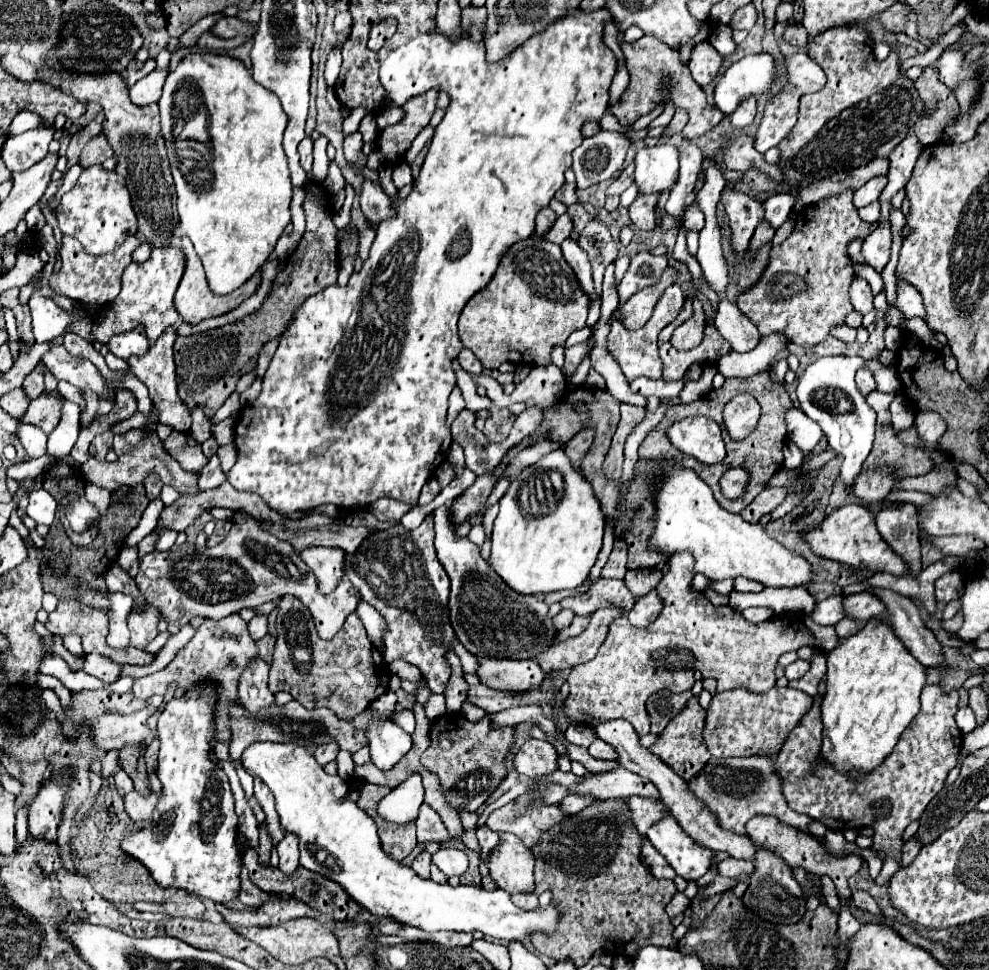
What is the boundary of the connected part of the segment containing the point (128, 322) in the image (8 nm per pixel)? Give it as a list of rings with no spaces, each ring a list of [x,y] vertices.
[[[168,246],[168,248],[154,248],[152,256],[144,264],[132,262],[122,274],[122,292],[118,298],[102,312],[98,322],[92,326],[92,334],[100,342],[108,342],[114,334],[122,334],[132,330],[138,324],[144,324],[150,344],[154,344],[168,326],[174,326],[180,318],[174,310],[174,294],[184,274],[184,254],[182,250]]]

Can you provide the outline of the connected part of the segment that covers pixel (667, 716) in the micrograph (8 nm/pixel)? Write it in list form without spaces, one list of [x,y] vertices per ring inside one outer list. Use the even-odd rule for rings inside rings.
[[[660,690],[658,694],[652,694],[646,702],[646,710],[650,716],[650,732],[660,734],[666,724],[686,706],[686,702],[692,698],[692,692],[686,690],[682,694],[674,694],[670,690]]]

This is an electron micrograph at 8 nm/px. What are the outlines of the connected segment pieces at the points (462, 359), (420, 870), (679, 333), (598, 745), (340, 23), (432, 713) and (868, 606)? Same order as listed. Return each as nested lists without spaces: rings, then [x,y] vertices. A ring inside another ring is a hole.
[[[466,348],[460,350],[458,362],[460,362],[460,366],[462,366],[464,370],[468,370],[468,372],[472,372],[472,374],[480,374],[480,372],[482,372],[482,364],[480,364],[478,358],[476,358],[470,350],[466,350]]]
[[[422,852],[414,862],[412,862],[412,870],[420,876],[420,878],[430,878],[430,852]]]
[[[694,298],[694,312],[692,312],[692,316],[674,330],[674,334],[670,338],[670,344],[676,350],[696,348],[702,342],[702,338],[704,338],[704,328],[706,328],[706,314],[702,310],[700,300]]]
[[[596,738],[596,740],[590,744],[588,752],[590,752],[590,756],[600,758],[600,760],[616,760],[616,758],[618,758],[616,750],[614,750],[608,742],[602,742],[600,738]]]
[[[338,12],[336,14],[334,30],[336,30],[336,34],[346,34],[346,36],[352,32],[352,16],[350,16],[350,12]]]
[[[432,694],[432,696],[430,696],[430,700],[428,700],[428,704],[424,706],[424,710],[426,710],[426,716],[428,716],[430,720],[444,716],[444,714],[446,714],[446,704],[444,704],[444,696]]]
[[[858,592],[858,594],[846,594],[842,600],[844,612],[848,618],[852,620],[860,620],[866,622],[872,616],[878,618],[888,618],[888,610],[886,606],[870,592]]]

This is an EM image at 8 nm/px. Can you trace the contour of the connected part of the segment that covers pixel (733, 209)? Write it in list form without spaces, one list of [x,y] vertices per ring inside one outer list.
[[[724,190],[722,194],[732,228],[732,246],[736,252],[740,252],[748,246],[754,228],[764,218],[764,202],[752,200],[750,196],[736,190]]]

